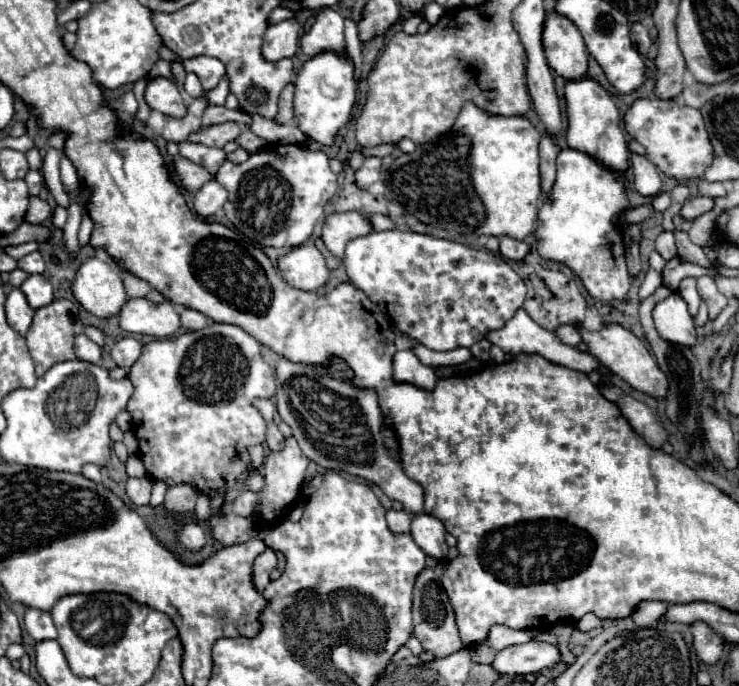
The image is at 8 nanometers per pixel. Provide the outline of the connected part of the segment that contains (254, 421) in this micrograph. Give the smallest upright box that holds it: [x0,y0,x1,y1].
[127,323,275,501]

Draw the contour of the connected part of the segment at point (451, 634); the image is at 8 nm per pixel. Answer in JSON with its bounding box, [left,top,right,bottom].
[413,567,463,657]

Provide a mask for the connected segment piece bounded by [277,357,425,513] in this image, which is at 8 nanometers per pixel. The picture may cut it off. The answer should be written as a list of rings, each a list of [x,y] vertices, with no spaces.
[[[283,357],[277,363],[277,407],[281,419],[293,429],[301,451],[319,467],[363,477],[379,485],[389,499],[403,503],[405,511],[423,511],[423,487],[405,475],[401,463],[391,457],[383,443],[383,413],[377,391],[323,377],[313,367]]]

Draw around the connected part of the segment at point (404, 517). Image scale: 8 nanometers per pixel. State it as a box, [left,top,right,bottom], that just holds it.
[385,509,411,535]

